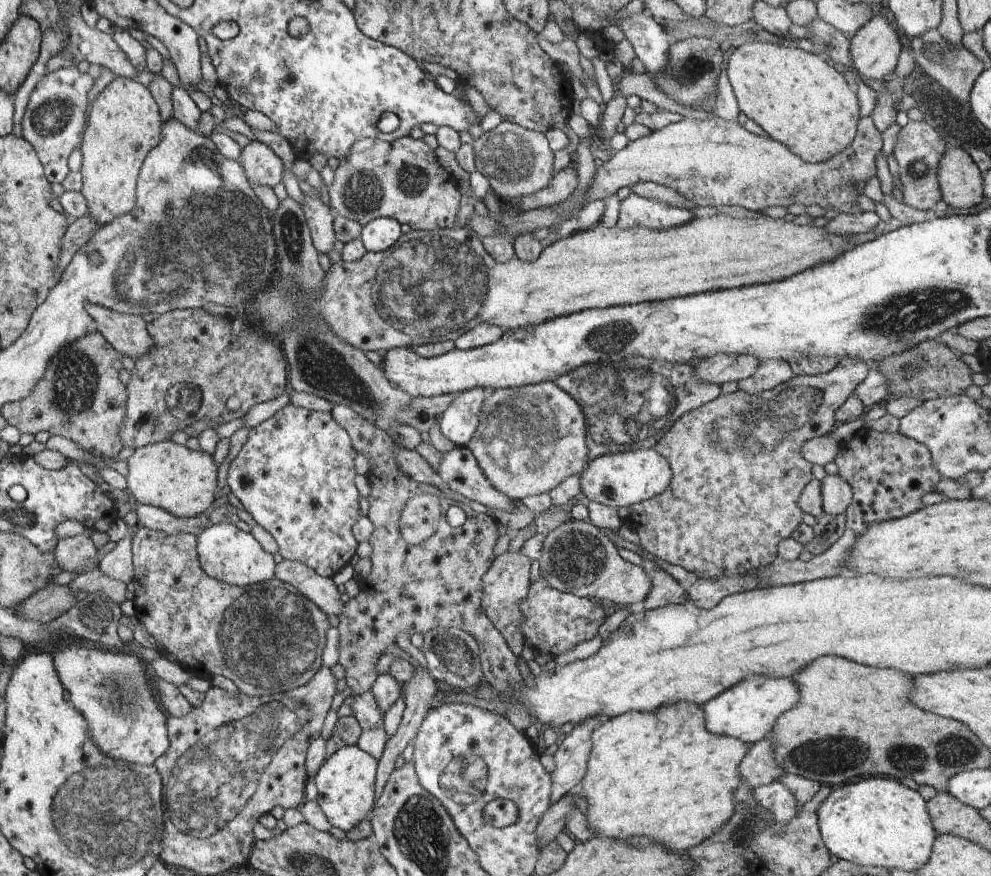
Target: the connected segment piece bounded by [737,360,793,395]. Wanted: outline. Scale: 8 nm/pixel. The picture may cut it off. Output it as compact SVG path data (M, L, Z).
M767 360L761 363L751 377L737 382L738 390L757 395L790 380L792 375L792 369L786 361Z

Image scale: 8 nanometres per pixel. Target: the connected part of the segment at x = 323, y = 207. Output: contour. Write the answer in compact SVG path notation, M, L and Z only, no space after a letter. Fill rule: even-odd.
M305 195L301 202L306 220L312 232L313 243L318 252L330 252L332 248L338 247L333 229L333 210L319 197Z

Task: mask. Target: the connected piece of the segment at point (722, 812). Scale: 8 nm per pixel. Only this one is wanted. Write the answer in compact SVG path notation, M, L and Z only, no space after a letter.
M685 700L652 712L628 711L603 720L593 730L587 771L578 789L587 800L588 827L595 830L593 836L626 842L630 837L648 837L672 852L687 851L721 830L736 812L735 791L744 782L739 766L750 749L739 738L709 731L702 705Z

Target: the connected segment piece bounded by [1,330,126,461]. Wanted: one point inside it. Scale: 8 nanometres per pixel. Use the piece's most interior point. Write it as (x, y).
(79, 397)

